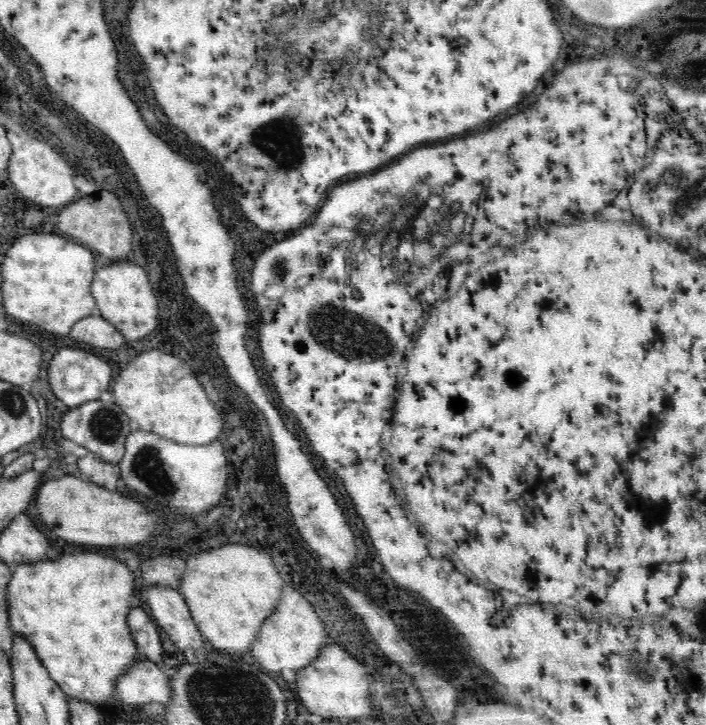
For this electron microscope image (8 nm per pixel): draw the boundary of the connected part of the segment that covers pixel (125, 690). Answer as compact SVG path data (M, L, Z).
M144 654L136 668L132 668L118 682L120 703L144 705L159 702L170 704L174 700L172 677L166 673L161 664L149 660Z

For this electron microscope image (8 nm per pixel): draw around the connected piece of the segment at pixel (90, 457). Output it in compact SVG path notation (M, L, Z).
M91 451L78 460L78 466L82 472L81 479L90 481L105 488L116 490L118 482L122 480L121 464L118 462L109 462L98 457Z

